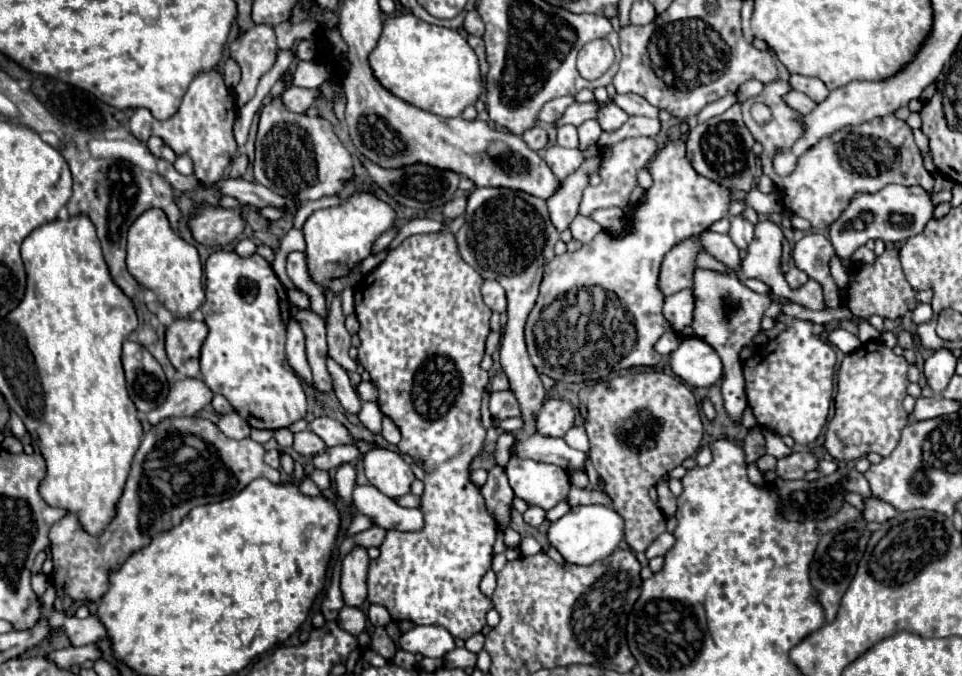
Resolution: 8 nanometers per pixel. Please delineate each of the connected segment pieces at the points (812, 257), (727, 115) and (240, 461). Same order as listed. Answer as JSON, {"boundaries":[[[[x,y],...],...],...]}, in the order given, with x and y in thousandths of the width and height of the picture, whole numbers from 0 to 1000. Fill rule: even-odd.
{"boundaries":[[[[839,346],[835,349],[824,367],[824,385],[831,399],[835,399],[841,411],[849,414],[856,423],[858,450],[862,456],[870,456],[872,426],[868,423],[866,411],[862,408],[862,382],[868,379],[866,361],[856,346]]],[[[766,151],[749,172],[743,172],[722,189],[718,189],[714,201],[714,231],[720,243],[720,249],[743,269],[747,269],[754,278],[760,278],[762,284],[768,281],[781,281],[783,275],[783,257],[787,246],[787,231],[783,228],[785,204],[777,192],[770,175],[770,154]]],[[[172,618],[149,645],[147,660],[138,678],[136,698],[122,746],[122,763],[105,793],[95,793],[82,781],[78,763],[68,763],[55,775],[51,787],[55,849],[53,864],[59,882],[72,882],[74,888],[103,888],[113,870],[113,849],[142,814],[155,808],[159,793],[184,778],[203,749],[230,743],[248,731],[259,713],[278,707],[290,713],[290,695],[273,683],[275,663],[261,648],[242,651],[236,648],[219,621],[213,618]],[[201,642],[213,654],[213,663],[205,663],[205,675],[192,686],[186,680],[186,660],[174,663],[176,645]]]]}

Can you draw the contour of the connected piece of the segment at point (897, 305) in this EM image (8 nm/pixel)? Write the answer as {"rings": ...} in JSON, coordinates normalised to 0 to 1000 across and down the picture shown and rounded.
{"rings":[[[922,361],[920,373],[912,379],[907,391],[893,391],[889,402],[883,405],[883,420],[876,429],[876,450],[895,470],[903,470],[907,464],[924,473],[937,470],[941,462],[951,459],[955,450],[953,429],[947,426],[947,420],[941,414],[937,391],[935,391],[935,370],[930,361]]]}

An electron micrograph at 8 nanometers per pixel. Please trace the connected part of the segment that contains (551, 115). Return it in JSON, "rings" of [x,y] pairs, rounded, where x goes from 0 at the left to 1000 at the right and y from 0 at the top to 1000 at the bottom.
{"rings":[[[585,142],[585,145],[577,145],[577,148],[569,151],[569,154],[564,157],[562,169],[560,169],[560,178],[562,178],[562,180],[571,180],[571,183],[575,183],[577,178],[581,178],[581,175],[585,172],[587,160],[594,157],[596,151],[598,151],[596,142]]]}

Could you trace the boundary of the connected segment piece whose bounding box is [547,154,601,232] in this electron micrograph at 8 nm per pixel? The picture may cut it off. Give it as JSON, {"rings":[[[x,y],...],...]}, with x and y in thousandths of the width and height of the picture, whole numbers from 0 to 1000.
{"rings":[[[625,228],[614,231],[612,237],[608,237],[608,243],[604,243],[604,249],[600,249],[600,254],[583,266],[583,278],[579,278],[579,284],[569,296],[573,328],[581,343],[591,337],[591,331],[598,325],[604,287],[612,275],[612,260],[616,254],[623,254],[623,249],[625,249]]]}

